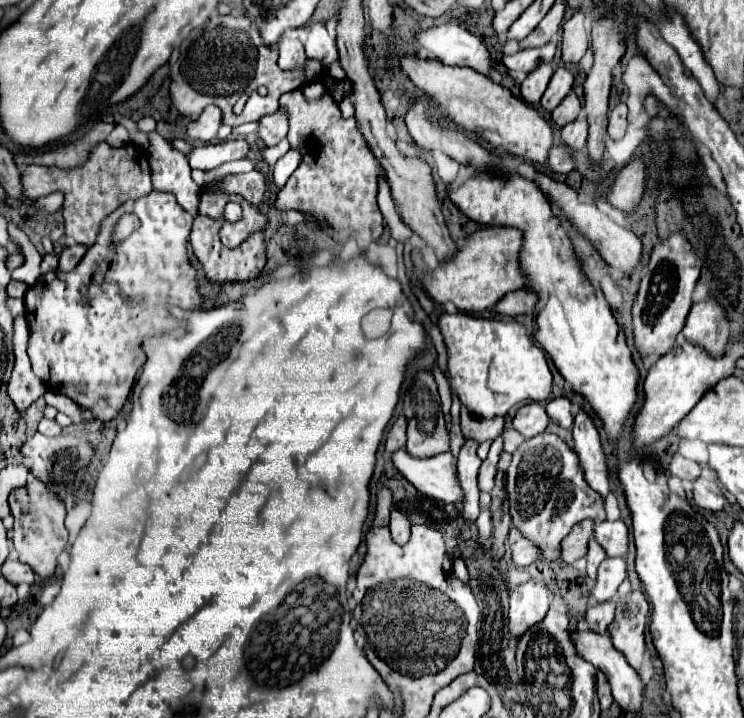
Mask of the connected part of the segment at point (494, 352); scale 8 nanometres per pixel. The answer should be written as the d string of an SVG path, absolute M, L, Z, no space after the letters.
M443 313L439 327L449 351L449 383L461 403L481 419L505 415L511 407L527 401L551 399L553 375L543 349L517 321L479 319L467 313Z

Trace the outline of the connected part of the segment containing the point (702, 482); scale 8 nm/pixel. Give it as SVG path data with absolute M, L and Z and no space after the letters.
M699 477L693 485L693 499L699 507L709 511L723 511L727 505L725 493L717 487L715 481L709 481L705 477Z

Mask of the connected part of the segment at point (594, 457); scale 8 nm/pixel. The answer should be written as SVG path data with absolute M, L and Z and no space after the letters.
M583 411L575 417L573 423L573 451L579 457L585 481L605 499L609 495L605 453L595 423Z

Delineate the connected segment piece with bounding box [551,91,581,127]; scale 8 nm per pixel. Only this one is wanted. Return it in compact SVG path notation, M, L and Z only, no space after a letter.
M571 91L571 93L557 105L557 109L553 109L551 119L553 119L559 127L563 127L563 125L571 123L571 121L579 115L579 109L581 109L581 103L579 103L575 91Z

